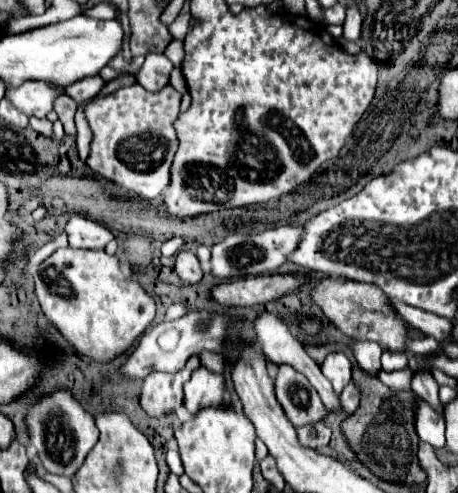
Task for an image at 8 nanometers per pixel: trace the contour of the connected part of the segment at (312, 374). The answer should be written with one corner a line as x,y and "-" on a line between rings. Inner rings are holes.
261,312
261,314
257,314
257,316
255,316
255,320
253,320
253,332
255,332
255,340
257,340
259,348
263,350
265,358
267,358
271,364
275,364
275,366
289,364
289,366
293,366
297,372
305,374
305,376
309,378
309,382
313,384
313,388
317,390
317,394
321,396
323,404
329,408
329,412
333,412
333,414
341,412
339,396
333,392
331,384
321,376
319,366
317,366
317,364
307,356
307,352
303,350
303,342
301,342
301,340
299,340
291,330
289,330
289,326
287,326
279,316
275,316
273,312

